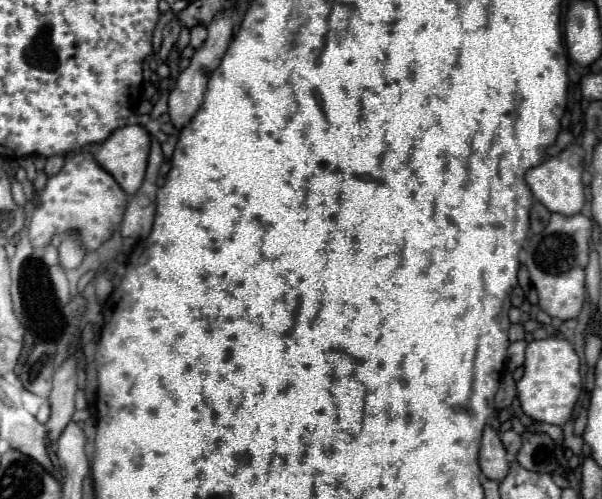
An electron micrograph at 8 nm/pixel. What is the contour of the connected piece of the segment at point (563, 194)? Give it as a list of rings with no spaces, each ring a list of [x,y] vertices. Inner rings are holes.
[[[569,145],[557,157],[547,159],[545,163],[529,169],[525,173],[525,181],[531,187],[537,201],[541,201],[551,213],[559,215],[577,215],[585,204],[584,186],[581,183],[583,173],[583,149],[579,145]]]

